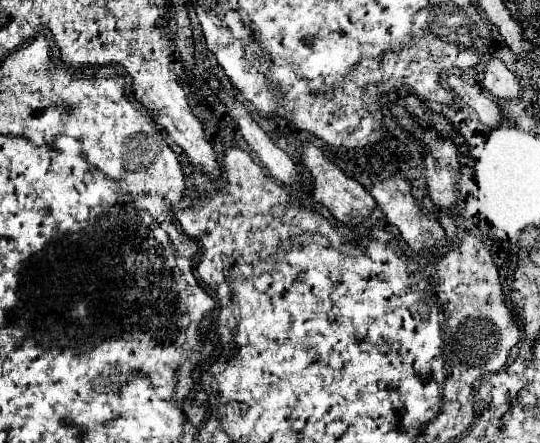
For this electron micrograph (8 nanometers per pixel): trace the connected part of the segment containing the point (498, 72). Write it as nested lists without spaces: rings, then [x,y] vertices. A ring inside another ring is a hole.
[[[488,59],[484,67],[482,85],[496,97],[502,99],[514,99],[520,97],[520,85],[518,79],[506,69],[506,65],[500,59]]]

